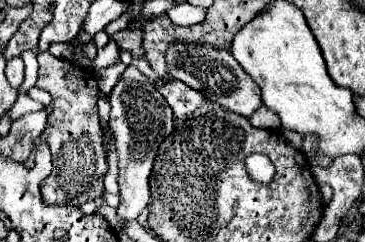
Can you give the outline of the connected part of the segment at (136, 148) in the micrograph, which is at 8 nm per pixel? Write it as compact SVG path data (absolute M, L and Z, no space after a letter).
M119 78L111 96L111 130L117 136L117 152L119 152L119 196L121 202L117 206L117 214L123 220L135 220L143 208L149 206L149 174L153 160L157 156L159 144L173 132L173 112L165 98L159 94L153 82L137 82Z

